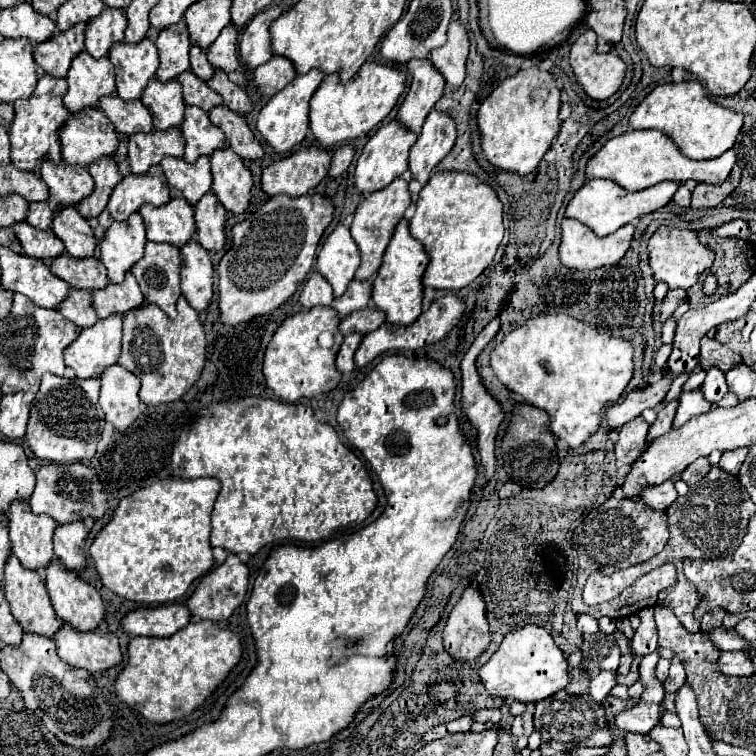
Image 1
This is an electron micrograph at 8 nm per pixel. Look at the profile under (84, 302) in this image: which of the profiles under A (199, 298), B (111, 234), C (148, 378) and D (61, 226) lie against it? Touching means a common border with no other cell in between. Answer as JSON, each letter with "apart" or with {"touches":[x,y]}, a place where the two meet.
{"A":"apart","B":"apart","C":"apart","D":"apart"}

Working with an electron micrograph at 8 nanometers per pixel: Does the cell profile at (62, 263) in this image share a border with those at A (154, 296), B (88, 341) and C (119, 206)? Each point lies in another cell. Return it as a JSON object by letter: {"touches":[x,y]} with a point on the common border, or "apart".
{"A":"apart","B":"apart","C":"apart"}

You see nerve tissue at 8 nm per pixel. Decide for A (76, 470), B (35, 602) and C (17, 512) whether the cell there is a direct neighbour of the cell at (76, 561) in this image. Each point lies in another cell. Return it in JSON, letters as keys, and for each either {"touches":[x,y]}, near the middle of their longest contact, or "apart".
{"A":{"touches":[70,521]},"B":"apart","C":{"touches":[52,541]}}

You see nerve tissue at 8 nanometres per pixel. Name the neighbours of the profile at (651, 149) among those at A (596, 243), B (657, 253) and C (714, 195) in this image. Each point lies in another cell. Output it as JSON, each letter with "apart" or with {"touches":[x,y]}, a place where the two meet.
{"A":"apart","B":"apart","C":{"touches":[721,182]}}

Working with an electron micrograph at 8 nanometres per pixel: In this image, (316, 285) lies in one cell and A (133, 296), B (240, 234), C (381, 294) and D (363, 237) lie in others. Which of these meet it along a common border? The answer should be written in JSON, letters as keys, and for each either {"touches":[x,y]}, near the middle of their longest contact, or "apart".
{"A":"apart","B":{"touches":[308,275]},"C":"apart","D":"apart"}

